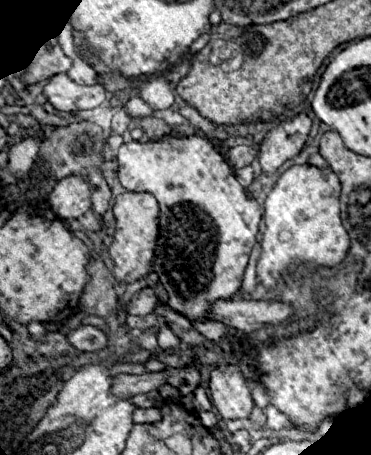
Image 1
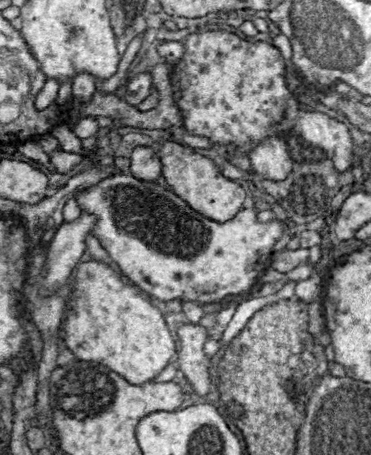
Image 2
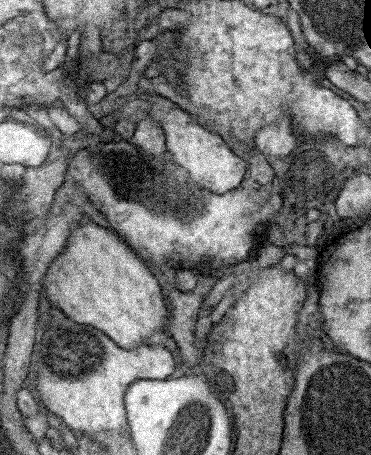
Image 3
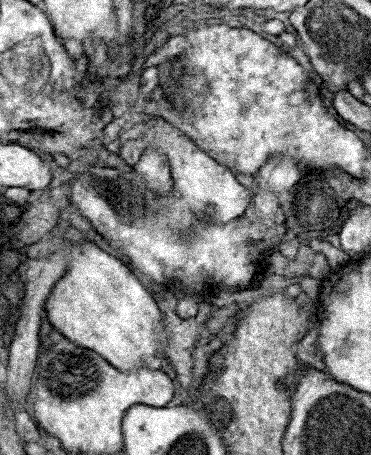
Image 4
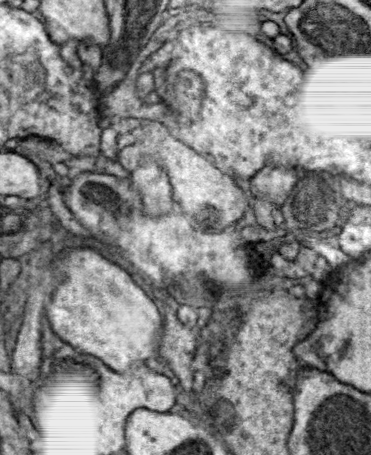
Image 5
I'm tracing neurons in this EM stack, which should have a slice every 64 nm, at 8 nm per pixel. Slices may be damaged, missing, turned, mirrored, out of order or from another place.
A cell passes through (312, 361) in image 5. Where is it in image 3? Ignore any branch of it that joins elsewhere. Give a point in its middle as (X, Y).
(310, 317)

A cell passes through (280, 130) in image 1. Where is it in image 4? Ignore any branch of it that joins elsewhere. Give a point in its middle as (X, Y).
(181, 334)

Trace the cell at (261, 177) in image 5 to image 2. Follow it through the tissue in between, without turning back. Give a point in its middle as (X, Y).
(271, 160)

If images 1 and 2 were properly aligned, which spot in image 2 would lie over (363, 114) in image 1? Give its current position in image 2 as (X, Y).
(179, 443)

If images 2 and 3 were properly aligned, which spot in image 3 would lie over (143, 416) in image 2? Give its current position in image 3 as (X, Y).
(134, 382)

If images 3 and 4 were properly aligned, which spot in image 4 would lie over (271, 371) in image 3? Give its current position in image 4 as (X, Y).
(271, 400)

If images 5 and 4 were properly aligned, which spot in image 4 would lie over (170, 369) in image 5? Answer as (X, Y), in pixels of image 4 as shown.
(167, 364)

